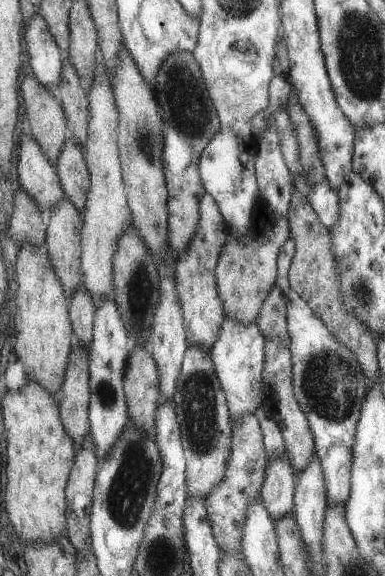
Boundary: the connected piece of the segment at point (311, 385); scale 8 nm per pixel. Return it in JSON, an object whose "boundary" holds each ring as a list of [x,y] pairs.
{"boundary":[[[293,238],[282,246],[277,258],[274,286],[282,291],[286,301],[286,327],[290,335],[293,359],[293,393],[306,415],[314,437],[314,454],[319,457],[325,475],[327,507],[341,505],[350,497],[350,466],[353,464],[354,438],[361,416],[362,402],[368,391],[366,375],[358,357],[349,347],[334,337],[330,327],[313,315],[307,303],[287,285],[287,267],[293,256]]]}

